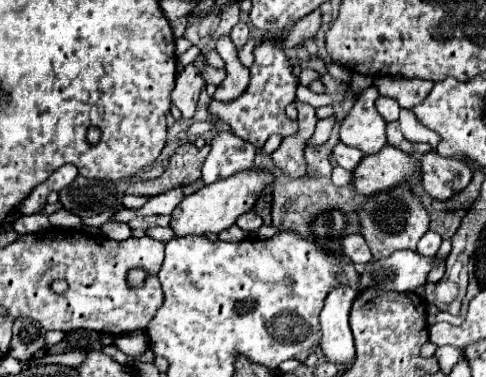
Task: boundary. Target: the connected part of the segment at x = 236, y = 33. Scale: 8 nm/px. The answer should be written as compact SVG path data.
M238 22L238 24L232 28L232 32L230 32L230 38L232 38L232 42L234 42L238 48L242 48L242 46L248 42L248 36L250 36L250 28L248 28L248 24L244 24L244 22Z

